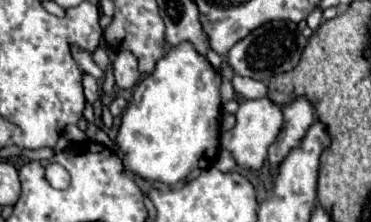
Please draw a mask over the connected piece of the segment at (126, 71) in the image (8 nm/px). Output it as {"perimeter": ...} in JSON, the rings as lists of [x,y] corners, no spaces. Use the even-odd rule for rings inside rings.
{"perimeter":[[[118,51],[118,57],[114,61],[114,77],[120,89],[132,89],[138,83],[138,59],[132,55],[132,51]]]}

